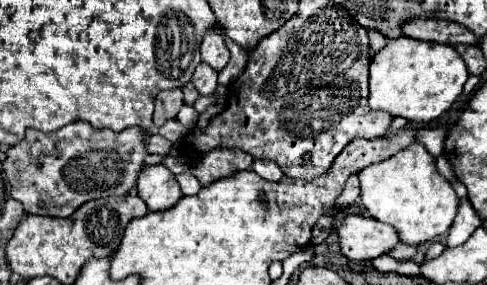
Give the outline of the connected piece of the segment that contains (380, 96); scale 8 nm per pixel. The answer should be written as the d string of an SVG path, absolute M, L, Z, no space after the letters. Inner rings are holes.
M399 36L373 56L369 66L369 106L411 122L429 122L441 116L463 92L469 72L451 44L435 44Z

